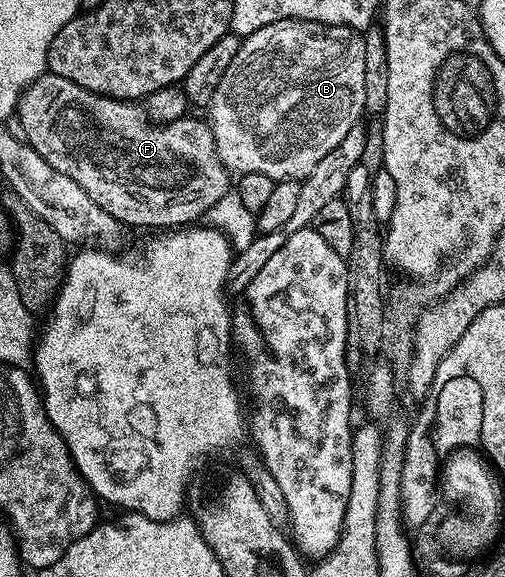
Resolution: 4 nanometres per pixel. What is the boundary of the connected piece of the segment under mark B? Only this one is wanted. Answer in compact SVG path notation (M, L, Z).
M278 19L278 23L270 23L249 37L243 38L238 47L238 55L226 67L226 75L222 75L222 83L218 83L218 91L214 91L211 103L206 107L206 120L212 127L214 143L220 156L220 161L233 174L257 173L266 175L271 181L300 181L310 175L328 151L338 147L338 143L345 139L350 129L362 121L364 114L365 96L365 56L364 34L359 29L352 29L348 25L323 25L317 21L303 21L302 19Z

